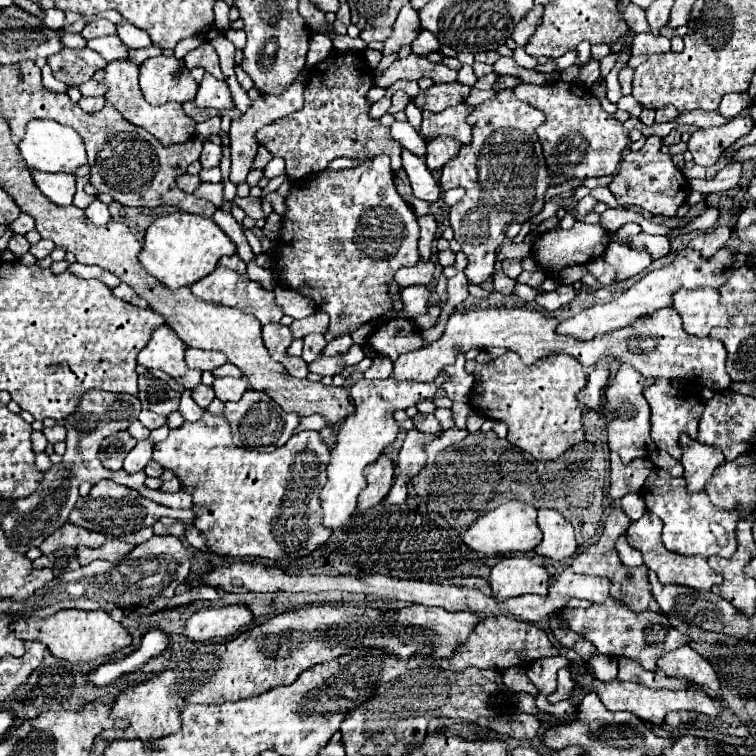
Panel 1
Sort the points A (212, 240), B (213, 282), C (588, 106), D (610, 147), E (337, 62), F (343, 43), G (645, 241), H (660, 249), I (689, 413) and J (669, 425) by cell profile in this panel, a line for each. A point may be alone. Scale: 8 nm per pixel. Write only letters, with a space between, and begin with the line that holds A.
A
B
C D
E
F
G H
I J

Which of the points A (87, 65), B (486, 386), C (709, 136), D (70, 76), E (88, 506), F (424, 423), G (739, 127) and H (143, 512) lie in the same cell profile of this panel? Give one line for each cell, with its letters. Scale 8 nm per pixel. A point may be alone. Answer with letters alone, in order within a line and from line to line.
A D
B
C G
E H
F

